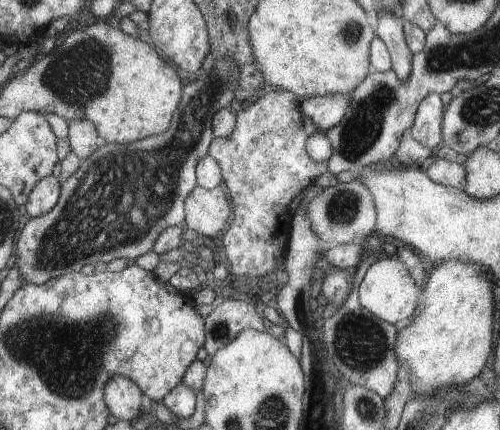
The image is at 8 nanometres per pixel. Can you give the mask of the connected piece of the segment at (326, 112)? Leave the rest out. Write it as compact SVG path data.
M331 94L317 97L305 97L299 100L301 114L310 118L317 130L324 133L328 128L341 122L347 110L349 94Z

